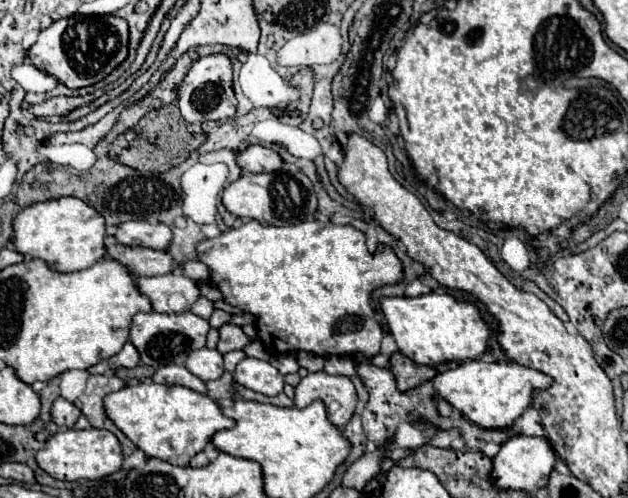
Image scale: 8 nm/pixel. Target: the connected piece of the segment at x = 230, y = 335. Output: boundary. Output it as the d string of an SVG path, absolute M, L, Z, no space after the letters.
M222 324L218 328L220 332L220 342L218 342L218 352L226 354L232 350L242 350L244 346L248 346L252 342L250 336L244 334L244 330L236 324Z

